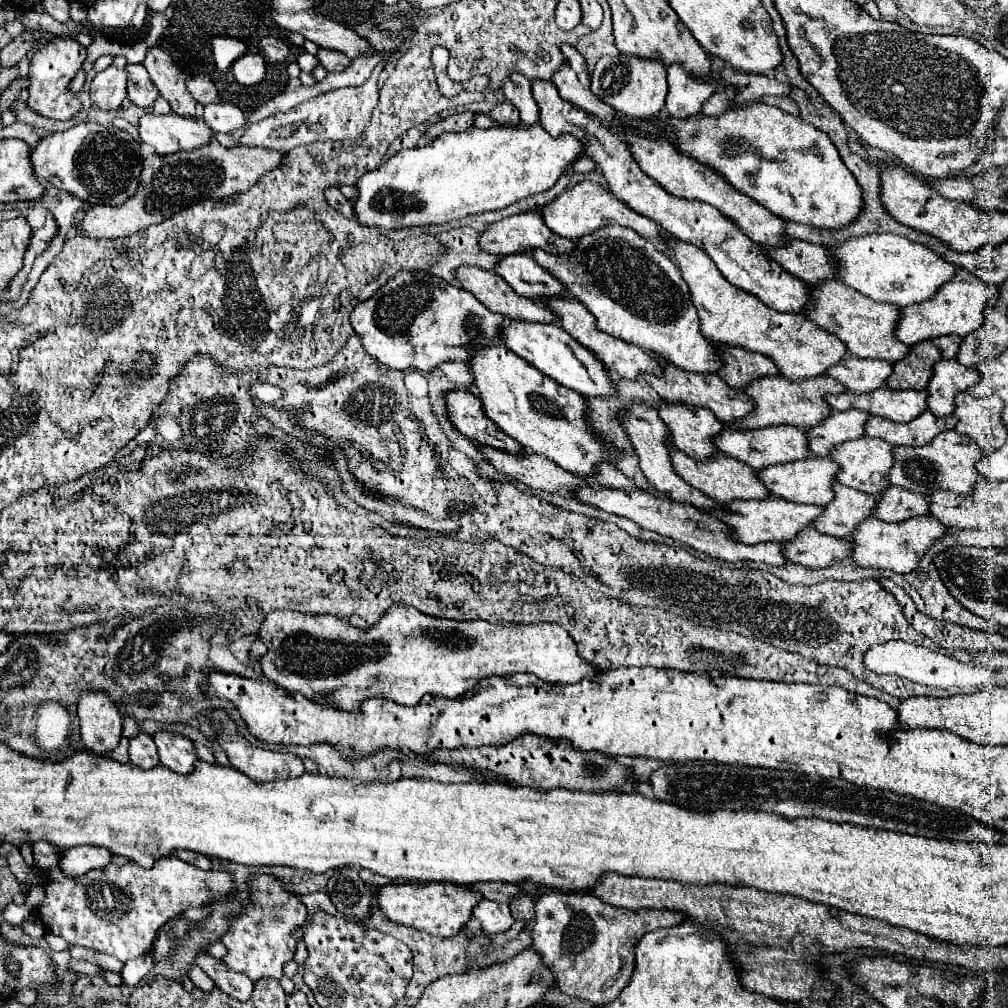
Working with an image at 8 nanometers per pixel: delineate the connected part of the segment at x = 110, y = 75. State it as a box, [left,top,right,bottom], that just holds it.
[90,65,126,109]

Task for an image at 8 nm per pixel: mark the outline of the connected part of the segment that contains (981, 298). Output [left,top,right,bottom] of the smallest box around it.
[894,269,994,345]

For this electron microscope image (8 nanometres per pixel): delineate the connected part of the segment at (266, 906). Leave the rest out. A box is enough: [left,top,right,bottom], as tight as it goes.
[220,875,308,981]

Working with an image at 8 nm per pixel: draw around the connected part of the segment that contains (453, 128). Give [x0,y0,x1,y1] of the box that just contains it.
[426,111,476,139]

